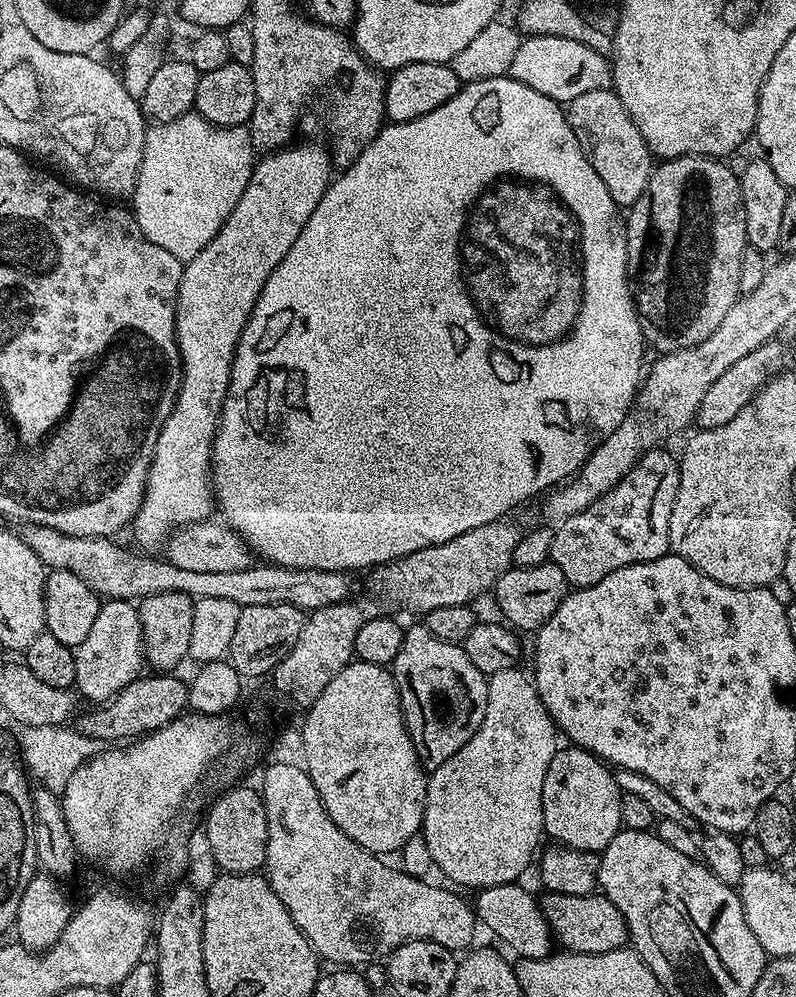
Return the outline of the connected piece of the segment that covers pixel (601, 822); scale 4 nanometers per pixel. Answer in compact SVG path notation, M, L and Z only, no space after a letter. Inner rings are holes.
M575 746L561 747L554 754L554 758L550 758L550 767L546 769L546 778L542 781L542 818L544 819L544 836L549 841L555 842L557 845L573 848L574 850L582 850L583 852L595 852L597 854L604 851L606 846L610 846L610 838L614 838L614 834L618 834L622 830L620 819L622 818L622 806L620 805L621 791L620 787L616 785L616 778L613 769L609 767L605 761L598 756L593 756L591 752L585 748L578 748Z

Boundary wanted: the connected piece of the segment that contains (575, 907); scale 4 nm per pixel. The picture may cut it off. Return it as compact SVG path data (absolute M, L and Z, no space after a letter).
M548 892L540 900L540 909L552 930L555 943L569 952L581 952L597 956L610 950L618 950L629 943L628 927L622 918L622 910L614 906L603 894L558 894Z

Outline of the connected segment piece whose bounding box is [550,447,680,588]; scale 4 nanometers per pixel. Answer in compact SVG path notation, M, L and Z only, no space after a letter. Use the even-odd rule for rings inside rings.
M659 447L645 452L644 457L609 492L602 494L602 498L590 502L586 510L574 514L574 518L566 518L566 522L555 529L550 560L558 566L558 570L562 570L562 574L566 574L569 585L588 588L602 582L602 578L614 570L669 555L670 514L678 494L680 466L675 455L664 451L663 447Z

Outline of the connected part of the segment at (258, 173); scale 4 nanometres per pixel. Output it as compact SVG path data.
M293 143L271 154L264 154L252 165L250 182L238 198L238 206L230 210L230 218L222 222L222 230L214 234L202 251L194 259L184 264L184 273L176 295L176 345L180 351L180 389L172 412L166 418L154 446L154 454L148 470L148 480L144 483L144 497L130 532L136 535L141 549L150 550L155 544L163 545L170 530L186 524L198 524L209 519L214 512L214 493L210 479L212 466L212 439L220 424L220 407L224 404L228 379L232 373L232 359L236 353L236 343L260 297L266 278L290 254L302 226L310 222L314 206L322 202L324 191L328 189L334 165L330 153L323 143Z

